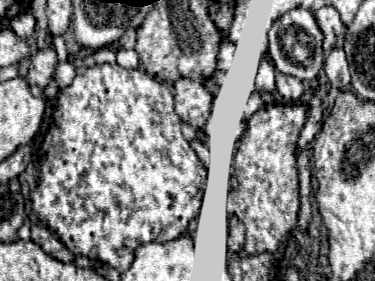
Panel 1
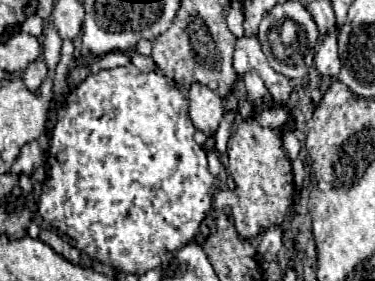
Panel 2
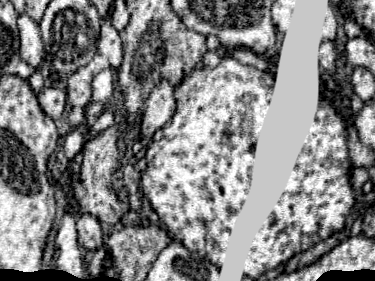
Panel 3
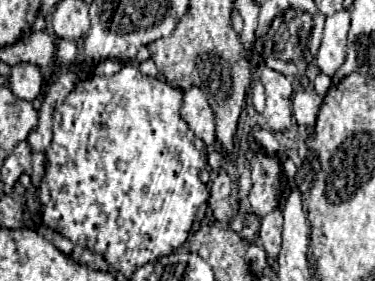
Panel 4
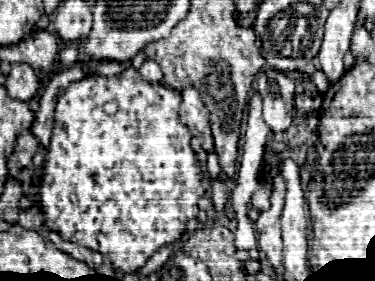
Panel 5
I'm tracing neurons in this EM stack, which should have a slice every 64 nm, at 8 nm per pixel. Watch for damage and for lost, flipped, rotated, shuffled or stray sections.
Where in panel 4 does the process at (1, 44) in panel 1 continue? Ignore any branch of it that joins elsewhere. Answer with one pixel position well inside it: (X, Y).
(36, 48)

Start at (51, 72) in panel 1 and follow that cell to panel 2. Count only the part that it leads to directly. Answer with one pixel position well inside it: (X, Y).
(36, 74)

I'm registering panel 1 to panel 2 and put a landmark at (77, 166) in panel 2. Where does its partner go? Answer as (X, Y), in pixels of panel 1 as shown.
(66, 164)

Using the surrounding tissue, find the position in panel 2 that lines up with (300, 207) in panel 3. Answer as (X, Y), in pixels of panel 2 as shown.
(88, 203)

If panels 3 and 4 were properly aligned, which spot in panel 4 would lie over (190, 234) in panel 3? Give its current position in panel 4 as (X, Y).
(172, 238)

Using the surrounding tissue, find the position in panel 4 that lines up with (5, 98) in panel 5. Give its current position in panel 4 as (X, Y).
(5, 98)

